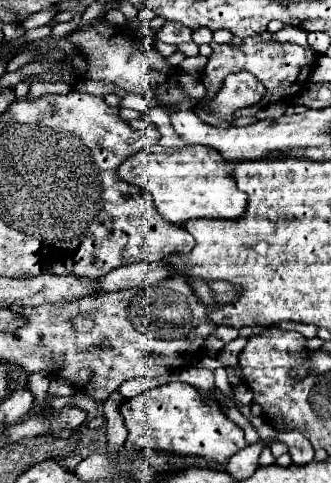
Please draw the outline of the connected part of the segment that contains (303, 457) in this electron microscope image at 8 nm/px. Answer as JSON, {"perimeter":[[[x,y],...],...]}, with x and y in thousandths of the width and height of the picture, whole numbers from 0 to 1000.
{"perimeter":[[[888,894],[888,952],[894,961],[931,961],[949,952],[949,928],[906,894]]]}

